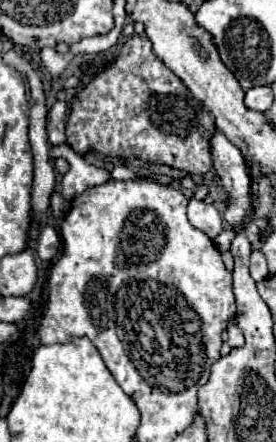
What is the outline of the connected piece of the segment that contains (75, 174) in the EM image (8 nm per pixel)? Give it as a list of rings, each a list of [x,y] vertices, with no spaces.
[[[67,143],[63,145],[57,145],[51,149],[51,155],[53,157],[63,157],[67,159],[67,163],[71,165],[69,173],[63,177],[61,185],[61,195],[63,199],[71,201],[73,197],[81,195],[81,191],[85,191],[87,187],[93,187],[93,185],[101,185],[103,181],[109,181],[111,175],[107,169],[97,169],[93,165],[89,165],[81,155],[77,155]]]

